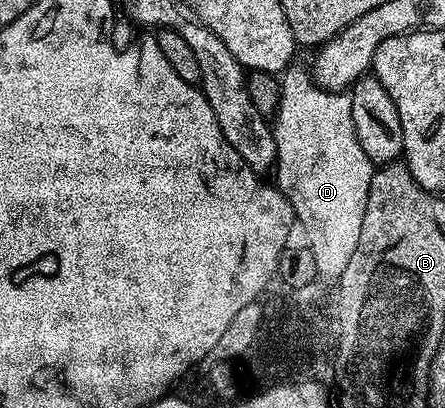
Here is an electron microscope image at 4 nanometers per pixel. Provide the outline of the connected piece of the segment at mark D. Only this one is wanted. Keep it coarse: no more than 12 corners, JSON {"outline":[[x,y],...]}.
{"outline":[[280,78],[276,185],[317,277],[358,246],[374,163],[351,97]]}

